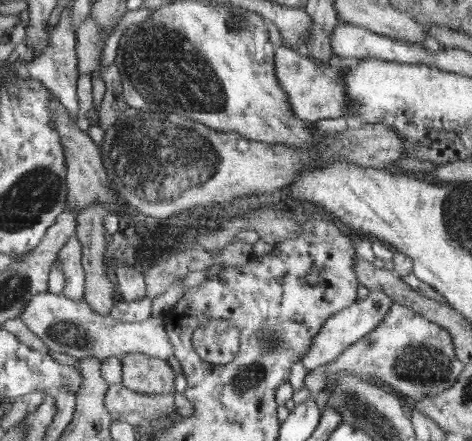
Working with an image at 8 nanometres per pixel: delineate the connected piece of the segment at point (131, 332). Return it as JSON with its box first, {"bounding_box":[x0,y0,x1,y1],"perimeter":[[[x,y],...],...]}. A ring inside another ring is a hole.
{"bounding_box":[19,293,174,363],"perimeter":[[[63,293],[36,295],[23,307],[19,317],[25,325],[47,343],[48,349],[65,353],[79,359],[97,357],[102,363],[107,357],[125,356],[130,353],[145,354],[162,360],[174,361],[173,343],[163,325],[162,318],[150,317],[146,321],[129,323],[116,321],[113,317],[98,315],[85,300],[73,301]]]}

